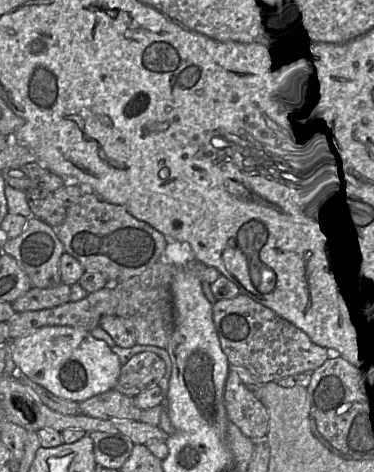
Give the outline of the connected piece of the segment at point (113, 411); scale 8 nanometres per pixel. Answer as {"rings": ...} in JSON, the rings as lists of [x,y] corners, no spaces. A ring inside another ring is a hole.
{"rings":[[[111,389],[79,403],[83,415],[104,420],[139,420],[142,412],[129,397]]]}

